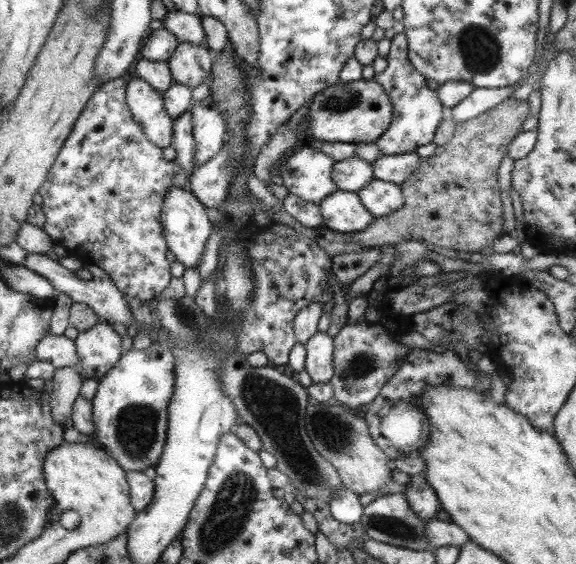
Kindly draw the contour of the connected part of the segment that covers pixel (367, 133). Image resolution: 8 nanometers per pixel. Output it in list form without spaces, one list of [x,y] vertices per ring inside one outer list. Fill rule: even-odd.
[[[372,79],[335,83],[319,91],[309,102],[301,126],[302,143],[374,143],[387,130],[392,119],[392,104],[387,93]]]

